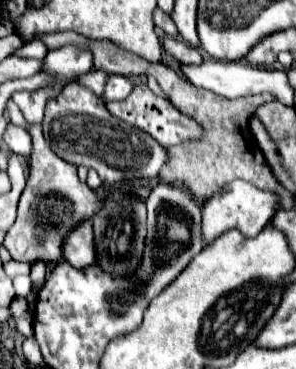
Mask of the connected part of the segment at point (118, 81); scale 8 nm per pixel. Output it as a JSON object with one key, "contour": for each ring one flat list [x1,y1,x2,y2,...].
{"contour":[[109,75,107,83,105,83,105,93,103,93,103,101,111,103,111,101,123,101,133,89,133,83,123,77,123,75]]}

